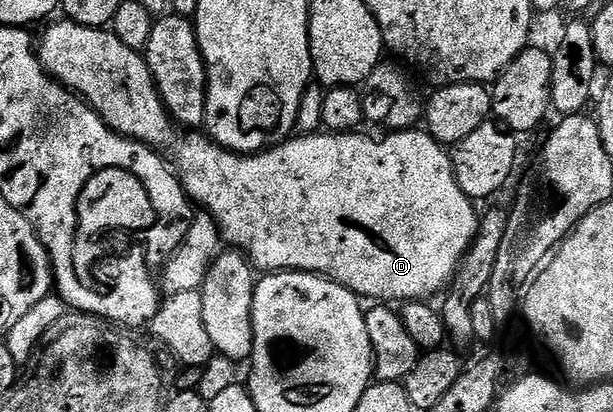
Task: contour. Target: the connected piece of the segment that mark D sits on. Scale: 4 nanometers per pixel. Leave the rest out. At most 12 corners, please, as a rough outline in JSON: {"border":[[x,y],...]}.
{"border":[[52,21],[44,70],[171,150],[256,271],[431,300],[479,231],[426,129],[235,154],[183,134],[146,57]]}

